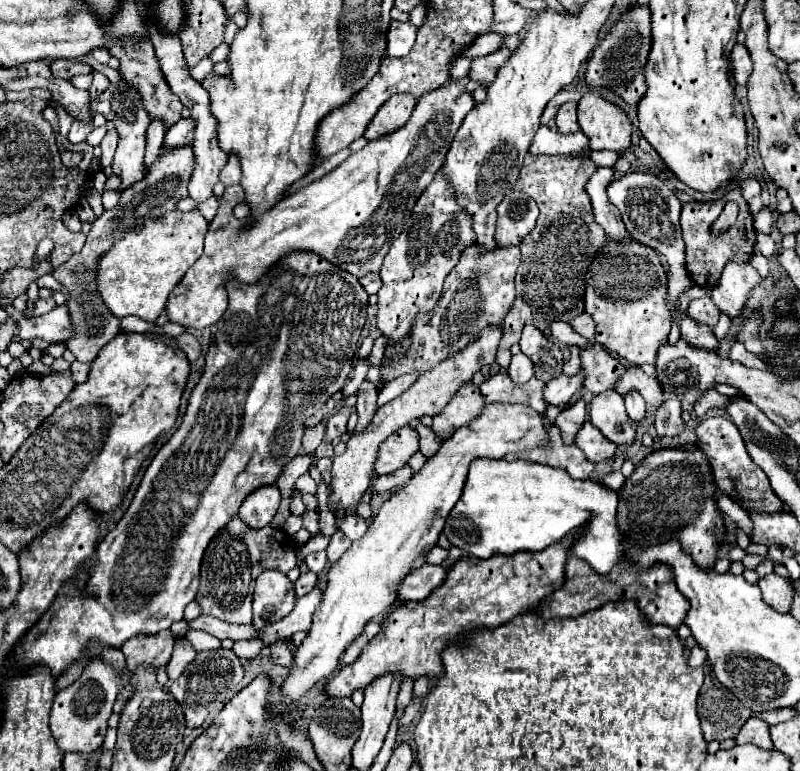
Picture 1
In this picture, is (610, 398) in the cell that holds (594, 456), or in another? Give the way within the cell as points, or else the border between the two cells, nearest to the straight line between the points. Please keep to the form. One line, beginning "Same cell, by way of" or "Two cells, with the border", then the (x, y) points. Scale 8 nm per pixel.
Two cells, with the border (589, 418), (590, 421), (593, 423), (593, 426), (596, 426), (613, 444), (616, 444), (618, 447)

